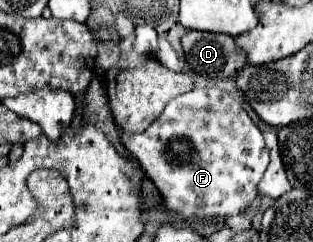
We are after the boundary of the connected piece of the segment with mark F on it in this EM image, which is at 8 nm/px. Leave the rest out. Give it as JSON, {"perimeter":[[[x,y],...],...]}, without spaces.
{"perimeter":[[[195,87],[175,97],[147,131],[121,139],[159,189],[165,209],[183,219],[243,213],[259,195],[257,185],[269,165],[261,131],[241,103],[219,87]]]}

